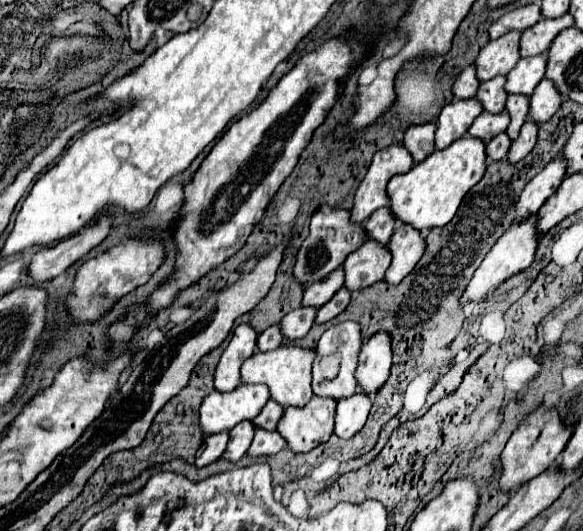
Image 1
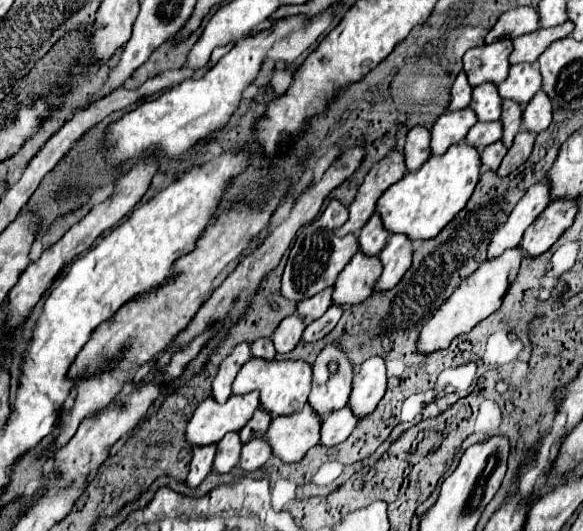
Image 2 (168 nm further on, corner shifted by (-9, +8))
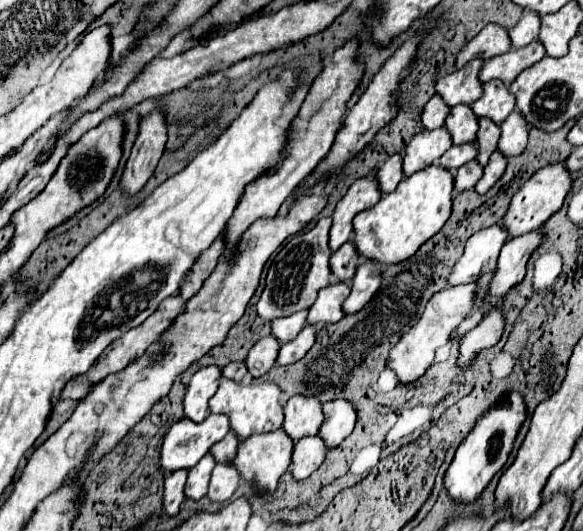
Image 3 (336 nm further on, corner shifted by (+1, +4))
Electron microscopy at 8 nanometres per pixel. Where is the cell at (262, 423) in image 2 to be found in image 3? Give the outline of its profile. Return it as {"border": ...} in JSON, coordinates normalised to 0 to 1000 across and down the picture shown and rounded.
{"border":[[[391,815],[381,831],[374,831],[374,838],[367,838],[367,846],[360,846],[360,857],[370,872],[395,872],[401,864],[401,846],[408,846],[408,827]]]}

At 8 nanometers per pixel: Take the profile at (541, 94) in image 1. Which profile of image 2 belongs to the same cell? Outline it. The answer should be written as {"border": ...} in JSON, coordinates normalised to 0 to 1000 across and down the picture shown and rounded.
{"border":[[[926,168],[913,190],[906,190],[906,198],[899,202],[899,243],[913,247],[913,250],[926,250],[933,247],[943,232],[947,232],[947,186]]]}

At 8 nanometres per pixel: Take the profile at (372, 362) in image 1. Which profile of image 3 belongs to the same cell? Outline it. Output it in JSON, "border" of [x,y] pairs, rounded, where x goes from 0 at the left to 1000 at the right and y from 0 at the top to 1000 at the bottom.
{"border":[[[566,755],[552,766],[556,793],[545,808],[545,823],[556,831],[559,846],[580,842],[607,808],[611,770],[597,755]]]}

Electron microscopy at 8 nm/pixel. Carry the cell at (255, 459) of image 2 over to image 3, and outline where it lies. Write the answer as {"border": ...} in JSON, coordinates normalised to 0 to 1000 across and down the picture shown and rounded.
{"border":[[[395,872],[370,876],[367,887],[364,887],[364,898],[360,898],[360,913],[357,913],[353,936],[360,944],[374,944],[374,947],[391,944],[408,913],[412,913],[408,887]]]}

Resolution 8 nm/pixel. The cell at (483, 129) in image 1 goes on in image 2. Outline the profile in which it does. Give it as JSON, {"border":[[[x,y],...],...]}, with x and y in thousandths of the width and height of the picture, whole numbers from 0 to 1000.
{"border":[[[837,228],[837,232],[816,232],[806,243],[799,269],[813,273],[816,281],[827,284],[834,273],[840,273],[854,262],[861,262],[861,228]]]}

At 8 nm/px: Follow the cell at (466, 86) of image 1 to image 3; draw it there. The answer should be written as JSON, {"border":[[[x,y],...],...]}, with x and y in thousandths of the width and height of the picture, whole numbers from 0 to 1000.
{"border":[[[741,183],[734,190],[734,198],[727,202],[727,213],[724,213],[724,235],[727,235],[727,243],[741,247],[748,239],[758,239],[768,213],[772,213],[768,198],[758,198],[758,186]]]}

